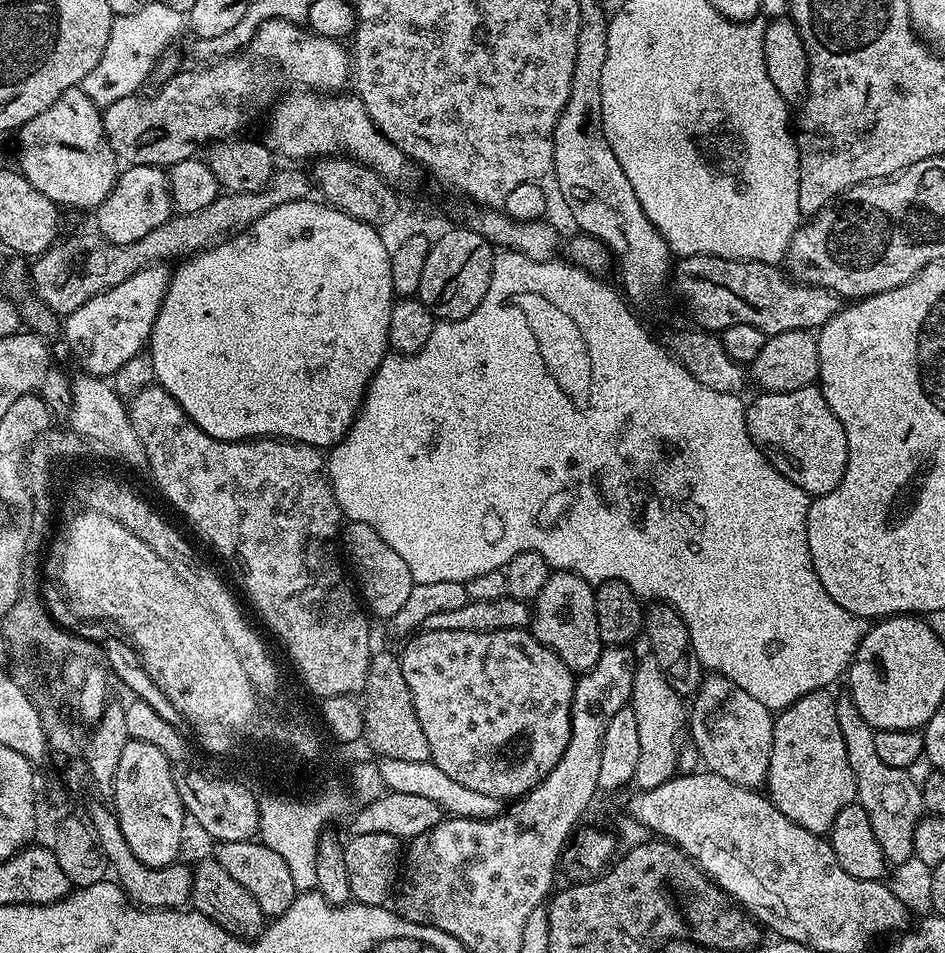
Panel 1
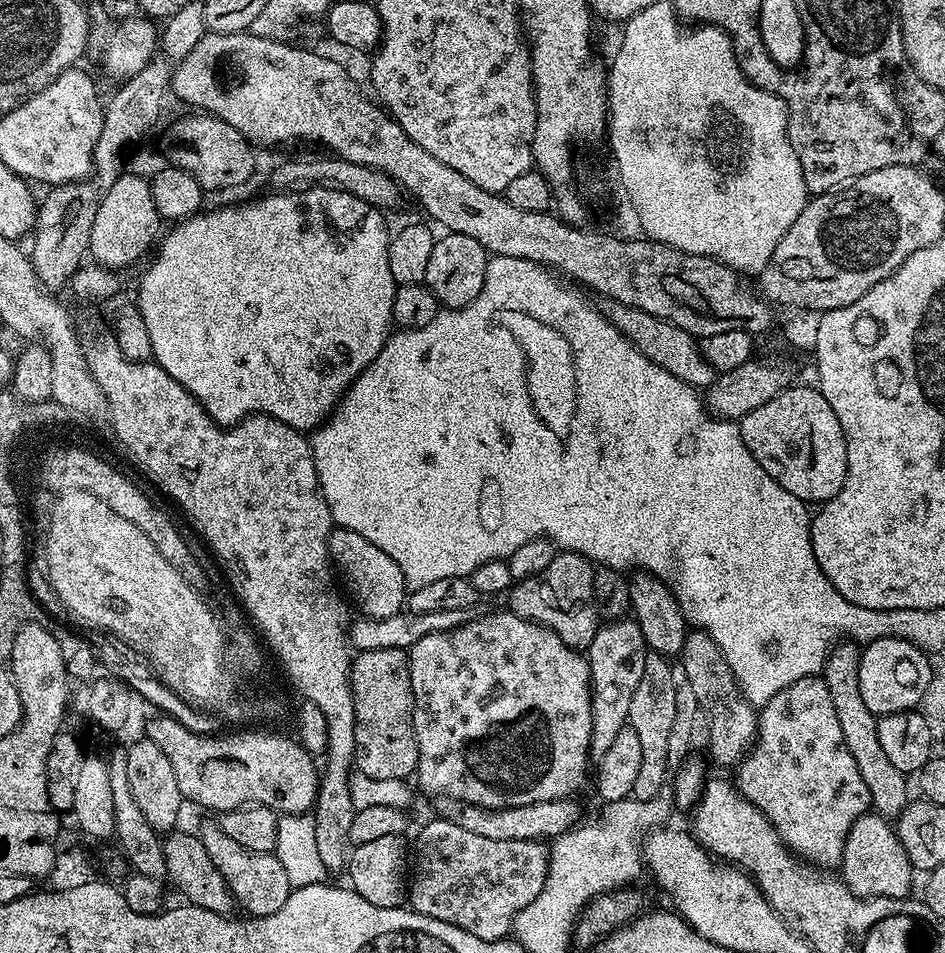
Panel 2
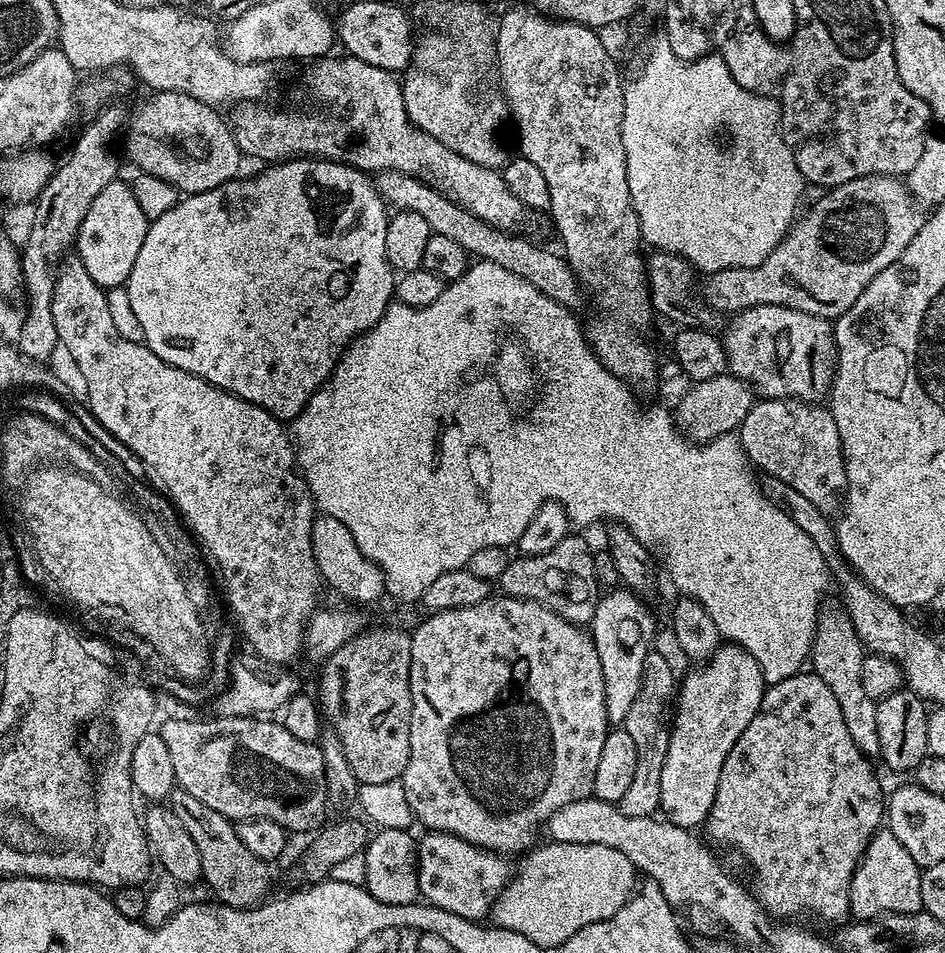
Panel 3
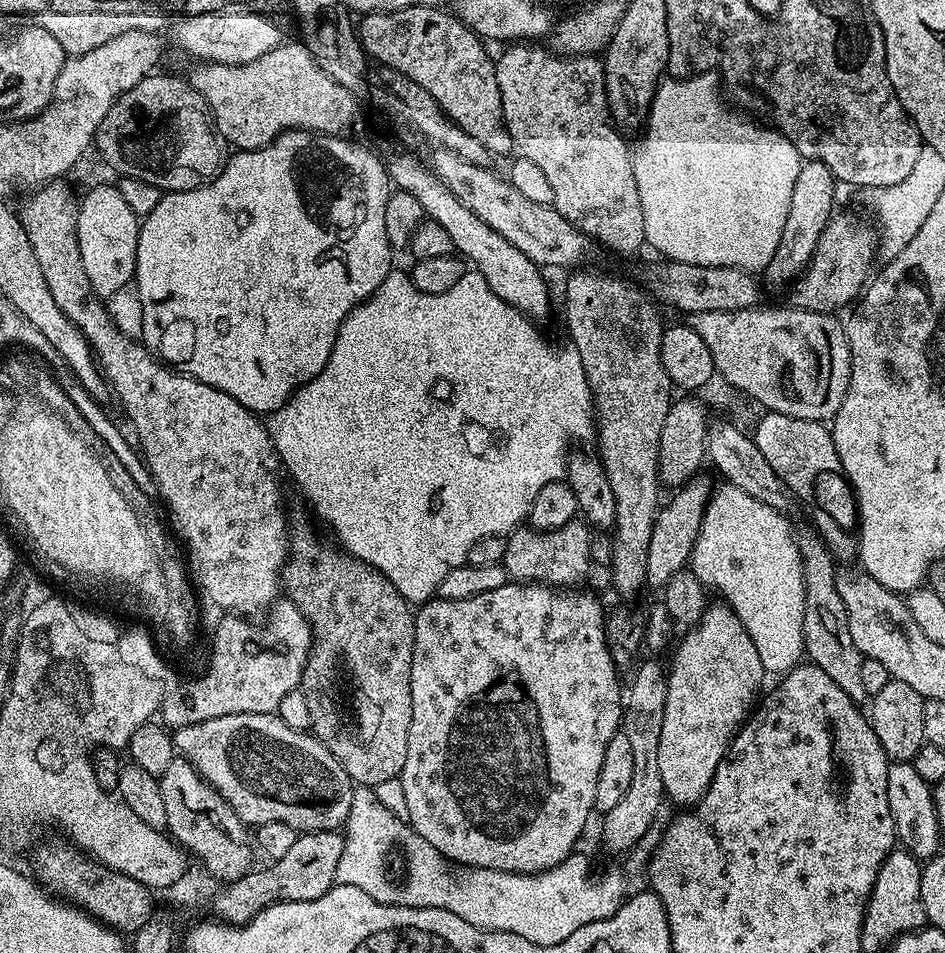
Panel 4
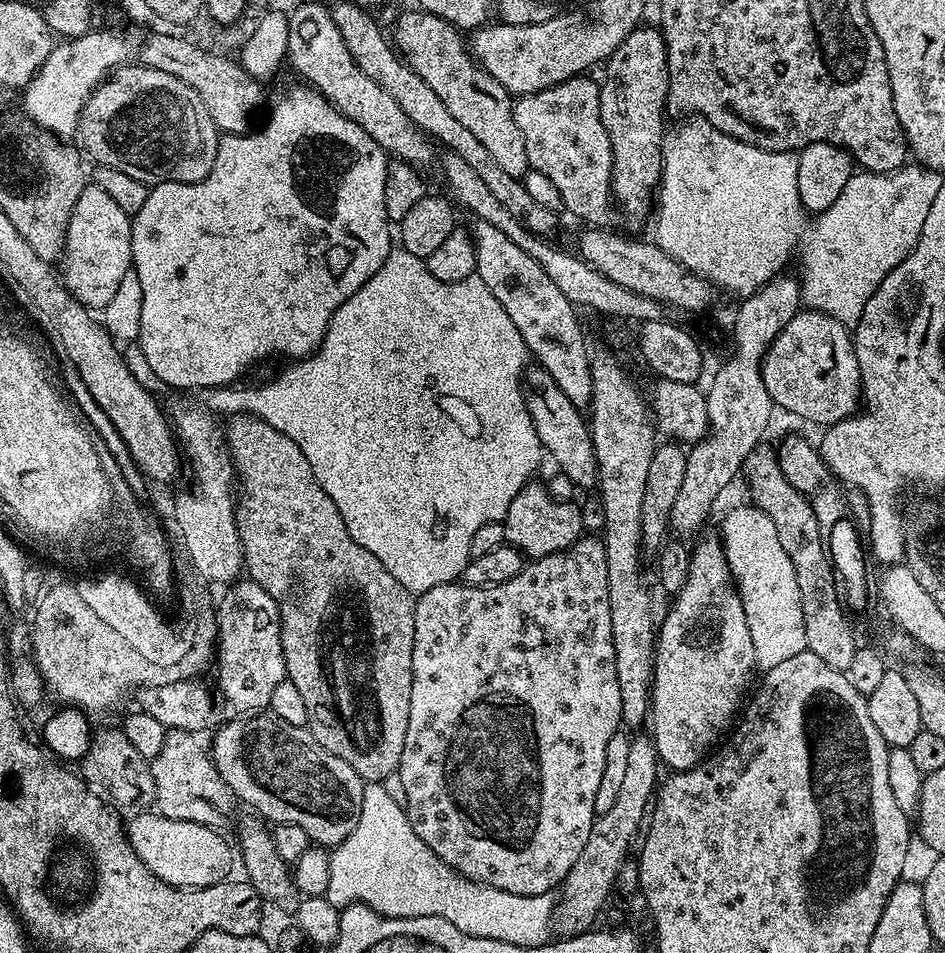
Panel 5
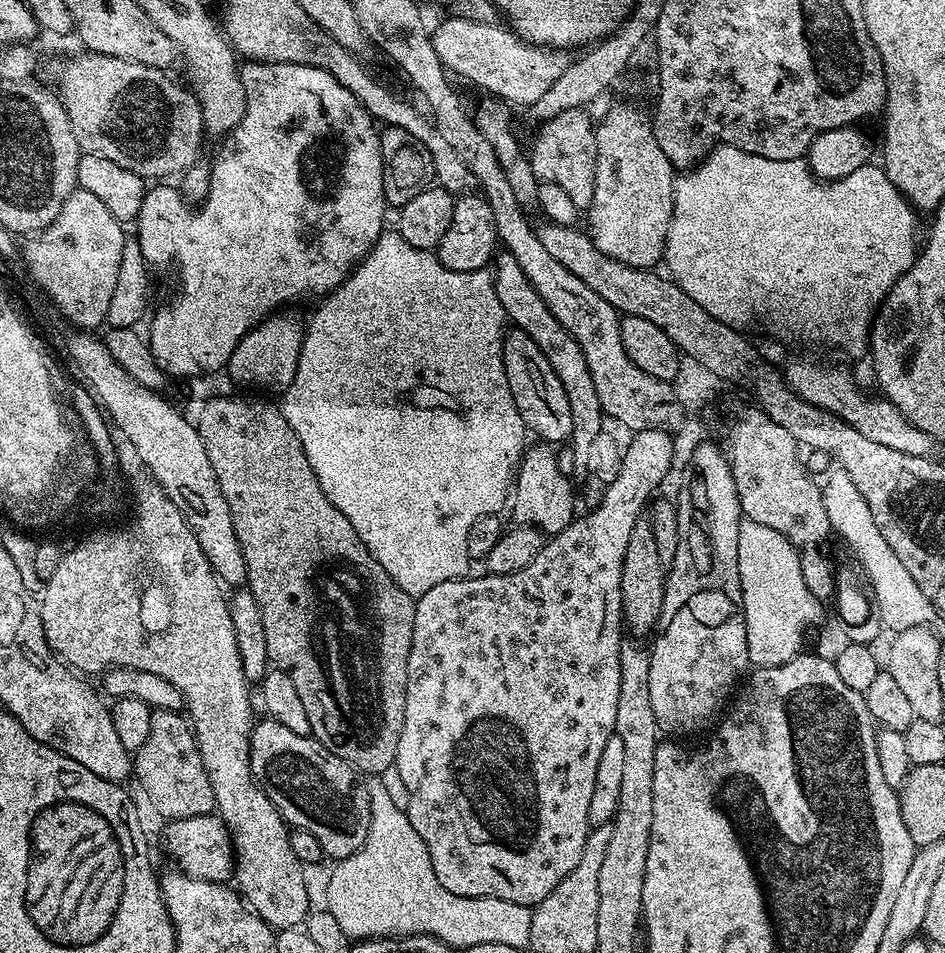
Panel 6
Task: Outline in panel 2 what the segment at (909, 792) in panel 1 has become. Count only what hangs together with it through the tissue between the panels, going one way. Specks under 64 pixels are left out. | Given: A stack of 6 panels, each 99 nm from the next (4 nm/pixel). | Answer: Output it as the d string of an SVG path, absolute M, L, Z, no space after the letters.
M851 642L837 644L824 663L822 675L826 690L830 690L830 698L834 701L834 710L838 714L838 726L842 726L846 750L850 750L854 762L858 762L858 774L862 774L862 782L866 782L866 790L870 790L871 807L885 818L896 818L910 803L908 784L904 781L907 779L905 773L898 771L886 758L886 753L878 742L878 717L867 708L865 700L862 699L862 690L858 690L860 653L861 649Z

